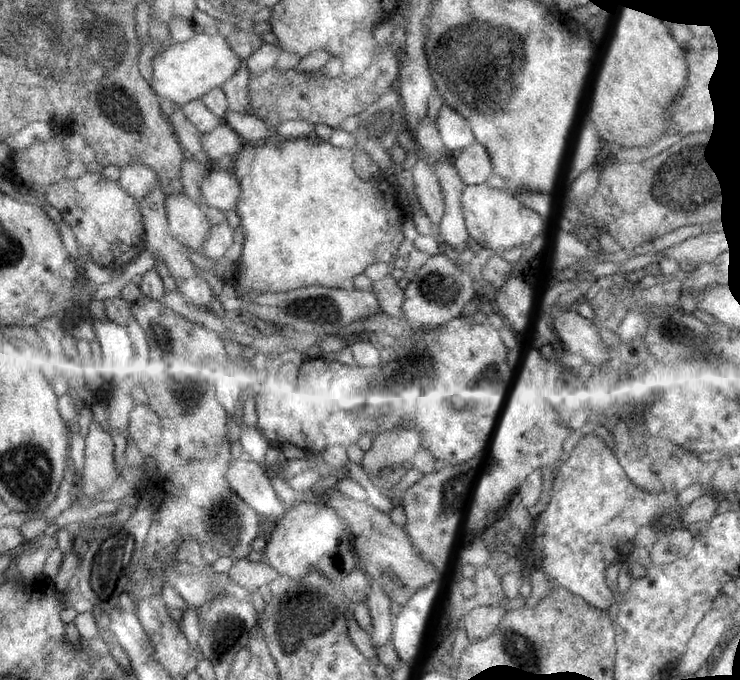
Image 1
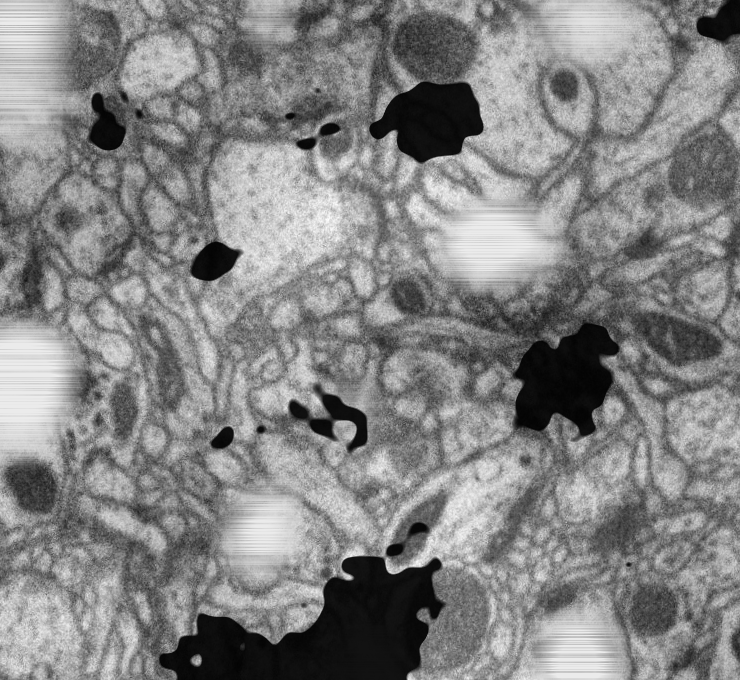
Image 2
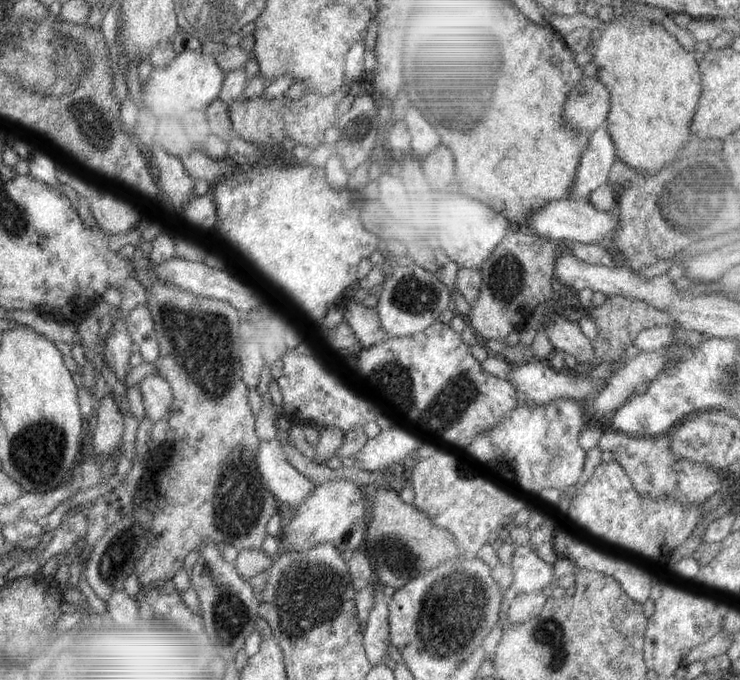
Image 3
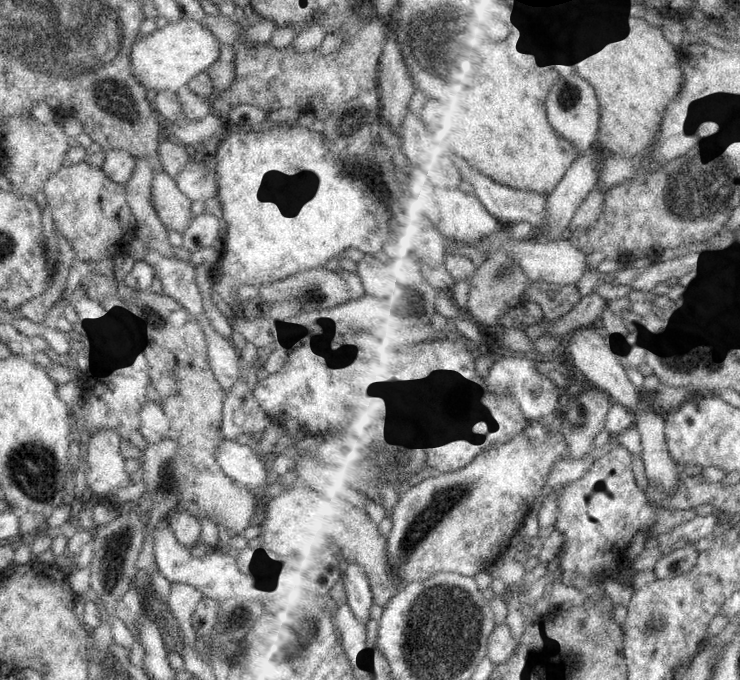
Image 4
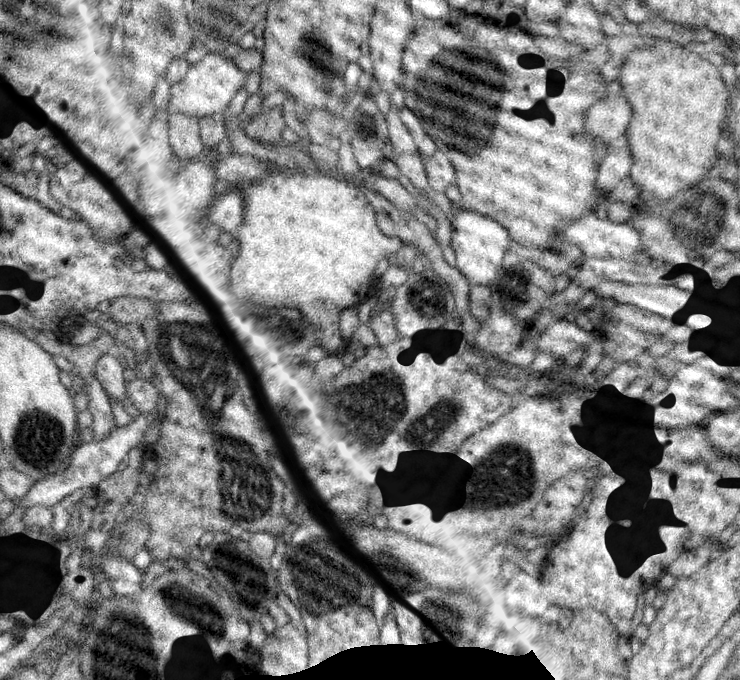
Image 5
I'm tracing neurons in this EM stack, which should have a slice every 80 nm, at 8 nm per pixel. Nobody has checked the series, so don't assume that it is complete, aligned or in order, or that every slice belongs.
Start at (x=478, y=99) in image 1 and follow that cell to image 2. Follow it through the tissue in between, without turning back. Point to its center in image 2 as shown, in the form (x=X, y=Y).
(x=443, y=55)

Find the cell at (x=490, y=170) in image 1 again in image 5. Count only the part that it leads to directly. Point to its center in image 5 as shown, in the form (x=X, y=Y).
(x=441, y=173)

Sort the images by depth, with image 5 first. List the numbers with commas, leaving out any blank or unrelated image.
5, 3, 1, 4, 2

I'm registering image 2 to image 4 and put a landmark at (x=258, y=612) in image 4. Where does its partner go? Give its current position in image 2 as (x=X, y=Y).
(x=252, y=621)

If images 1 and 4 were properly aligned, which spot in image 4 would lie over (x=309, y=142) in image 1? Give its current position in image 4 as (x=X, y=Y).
(x=298, y=129)

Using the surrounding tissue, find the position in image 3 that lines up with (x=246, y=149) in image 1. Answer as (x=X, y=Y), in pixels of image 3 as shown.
(x=216, y=172)

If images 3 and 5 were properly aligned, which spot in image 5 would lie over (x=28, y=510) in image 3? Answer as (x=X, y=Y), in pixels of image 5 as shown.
(x=33, y=499)

